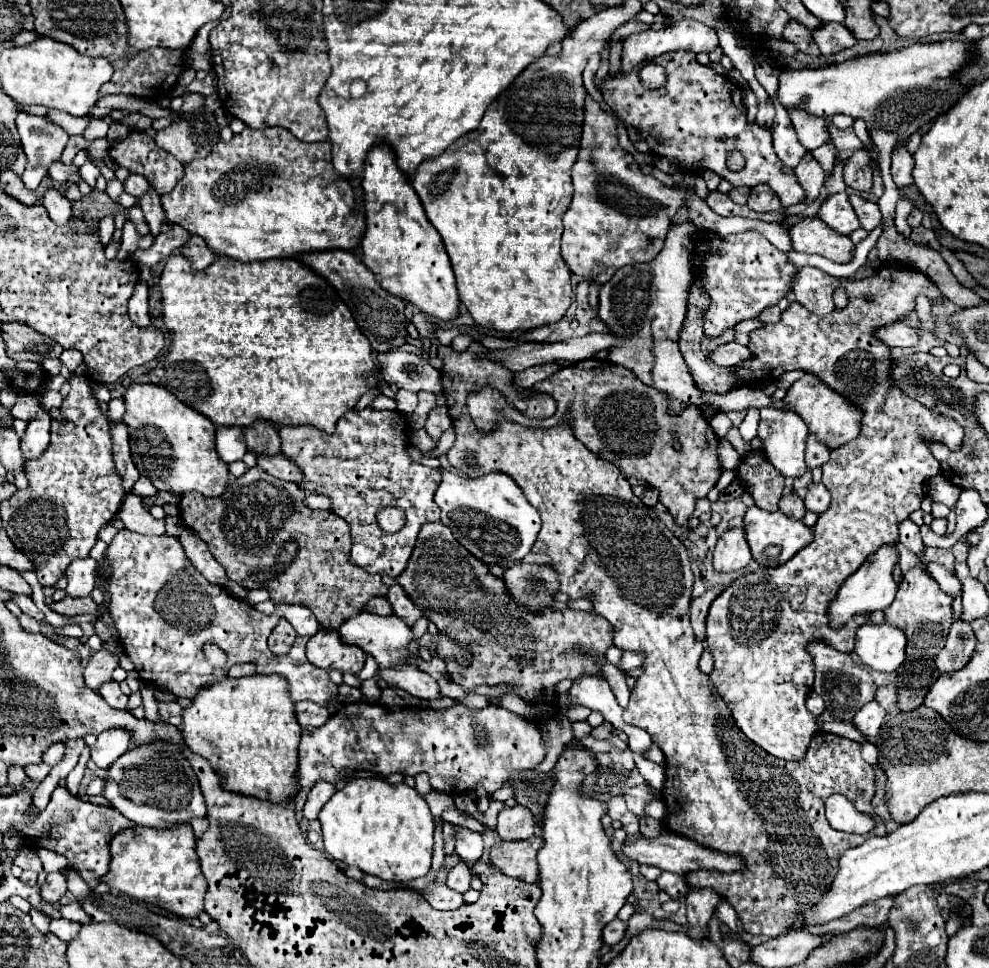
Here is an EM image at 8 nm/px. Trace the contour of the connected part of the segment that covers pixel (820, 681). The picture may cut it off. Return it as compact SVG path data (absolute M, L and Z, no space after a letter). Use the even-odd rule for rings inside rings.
M818 639L810 641L806 651L812 655L812 661L816 665L816 679L814 679L814 687L812 689L824 699L826 709L830 709L834 717L850 721L852 715L862 705L866 705L868 701L874 699L876 685L874 685L872 677L868 675L868 671L864 671L858 665L854 665L854 661L850 659L848 653L842 653L842 651L830 647L828 643L818 641Z

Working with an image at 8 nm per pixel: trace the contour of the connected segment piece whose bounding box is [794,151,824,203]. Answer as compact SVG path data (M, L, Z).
M806 151L806 155L802 157L802 161L798 163L798 167L794 169L800 185L804 187L806 191L806 203L814 201L820 193L820 187L824 185L824 169L822 165L812 157L810 151Z

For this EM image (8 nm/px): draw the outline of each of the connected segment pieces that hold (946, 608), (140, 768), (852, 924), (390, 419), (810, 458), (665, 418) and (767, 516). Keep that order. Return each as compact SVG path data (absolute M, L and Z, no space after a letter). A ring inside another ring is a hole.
M918 565L904 575L904 581L898 585L896 599L892 601L890 607L884 609L884 619L888 625L902 629L908 641L918 643L918 647L922 649L920 655L924 659L932 659L938 655L932 649L938 649L938 651L944 649L950 623L954 621L952 619L952 597L940 591L938 583L928 575L928 571L922 565Z
M152 743L126 751L110 765L102 795L124 817L144 827L172 829L174 825L188 825L196 817L206 817L206 803L198 789L198 779L184 753L174 745Z
M878 899L878 903L868 903L866 907L860 907L858 911L852 911L850 915L842 919L834 919L832 923L810 927L810 933L822 935L822 933L848 933L858 927L880 927L886 923L886 917L890 913L890 907L894 905L894 899Z
M366 407L364 411L348 411L342 419L336 423L336 431L332 435L326 435L324 431L318 431L310 425L298 425L298 427L280 427L280 439L282 439L282 453L288 455L298 467L304 471L304 481L300 483L300 489L312 491L312 493L324 493L332 499L332 511L342 517L350 529L352 529L352 553L350 561L354 565L364 567L368 573L382 573L382 575L402 575L406 569L406 563L410 561L414 543L418 539L418 531L424 523L440 521L438 505L434 503L434 493L438 485L442 483L442 471L424 467L422 463L416 463L410 459L408 453L408 419L398 411L374 411L372 407ZM396 507L406 513L406 523L398 533L386 533L380 529L376 515L386 509Z
M810 435L808 441L806 441L806 465L808 465L810 469L822 467L828 459L830 459L828 447L826 447L824 443L816 441L816 439Z
M588 359L588 361L580 361L576 365L568 365L564 371L545 379L542 383L537 383L534 389L548 393L556 401L556 413L552 417L546 417L546 419L528 417L528 415L520 413L516 407L510 407L506 403L506 397L491 387L484 387L480 391L468 395L468 413L472 415L474 423L482 431L492 429L498 415L512 419L516 423L528 425L528 427L552 427L552 425L558 425L558 421L562 421L566 413L570 413L570 419L576 425L576 439L582 441L586 447L590 447L590 451L594 451L598 457L614 463L626 479L630 479L630 477L642 479L650 487L658 489L660 501L668 507L668 511L674 515L678 525L688 523L688 517L692 515L692 511L696 507L696 501L704 499L708 495L708 491L716 485L716 481L720 479L720 473L722 473L720 459L718 459L720 439L716 437L708 419L702 415L702 409L700 407L684 407L680 413L670 413L670 399L666 399L666 395L662 395L662 391L654 391L654 387L646 387L626 367L620 369L618 365L612 365L606 361ZM674 443L680 443L682 449L676 451Z
M750 507L746 511L744 533L746 533L746 541L750 545L754 561L758 561L762 567L778 567L778 565L786 563L788 559L792 559L802 547L806 547L814 539L812 529L806 527L802 521L794 521L780 511L770 513L770 511L764 511L758 507Z

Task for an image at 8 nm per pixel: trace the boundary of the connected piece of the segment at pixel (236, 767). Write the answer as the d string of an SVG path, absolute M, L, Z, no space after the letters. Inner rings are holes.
M282 675L224 677L200 687L192 705L182 711L184 743L208 759L222 775L224 789L282 803L298 793L296 765L300 723L290 699L290 683Z

